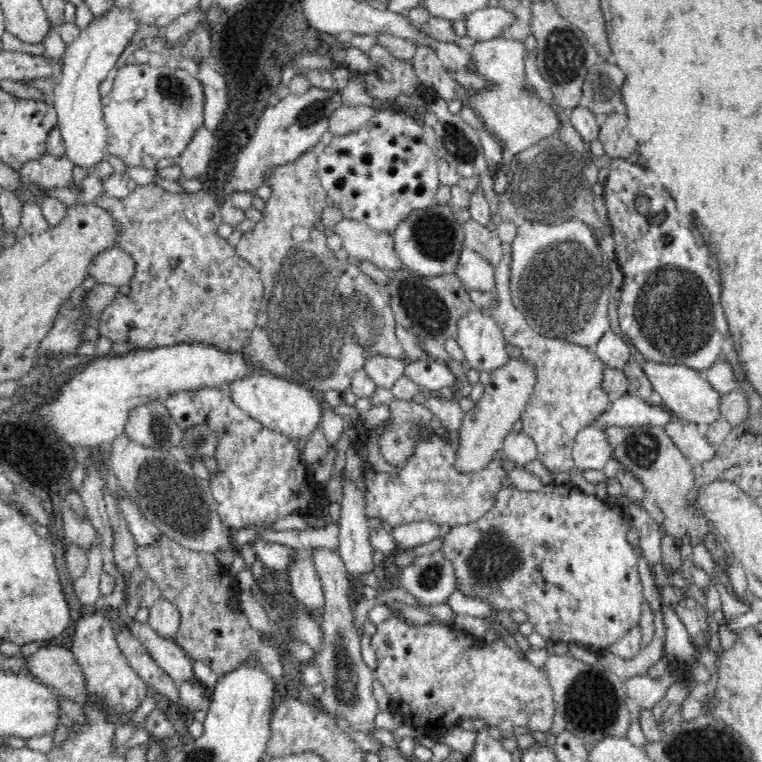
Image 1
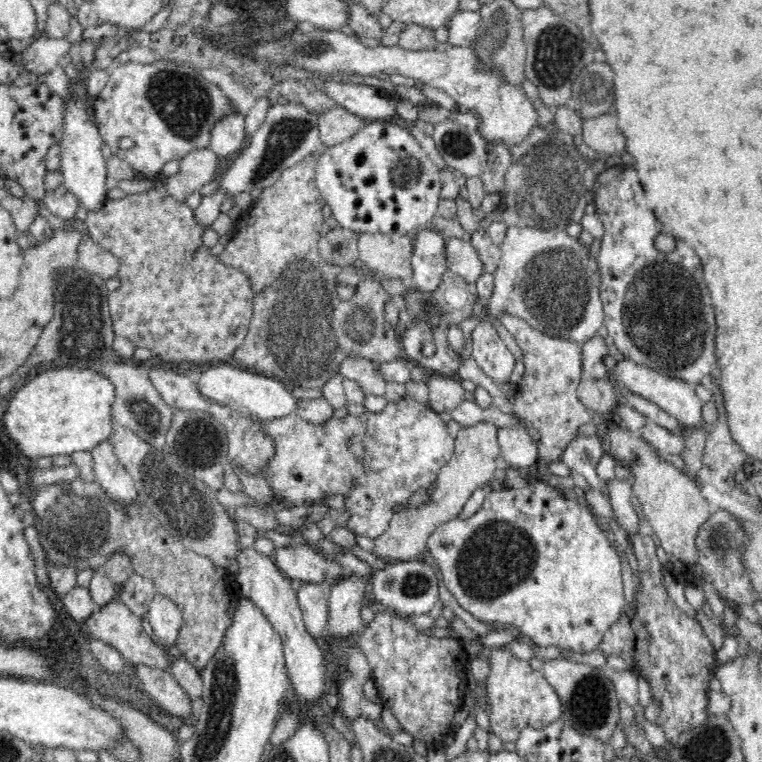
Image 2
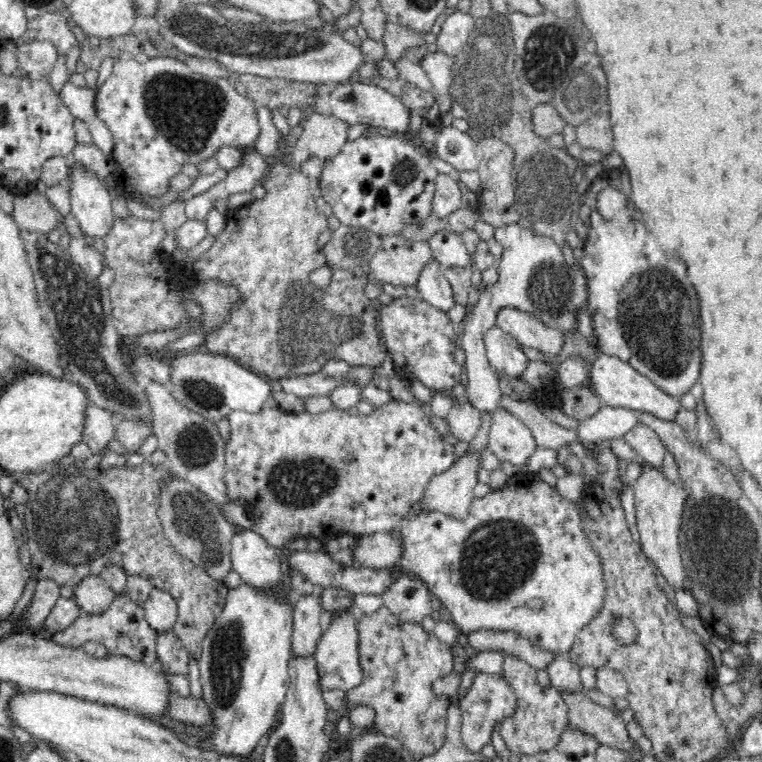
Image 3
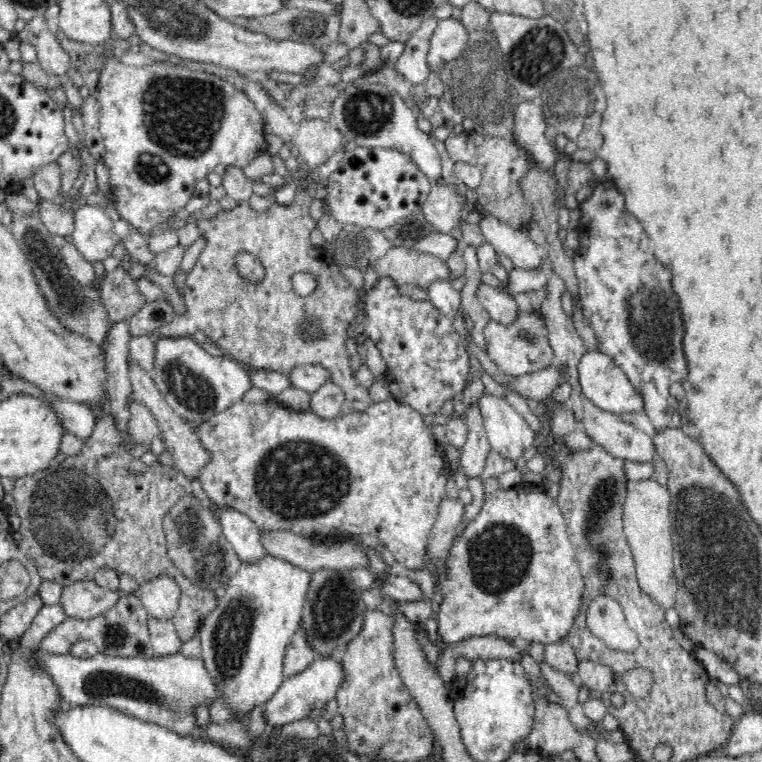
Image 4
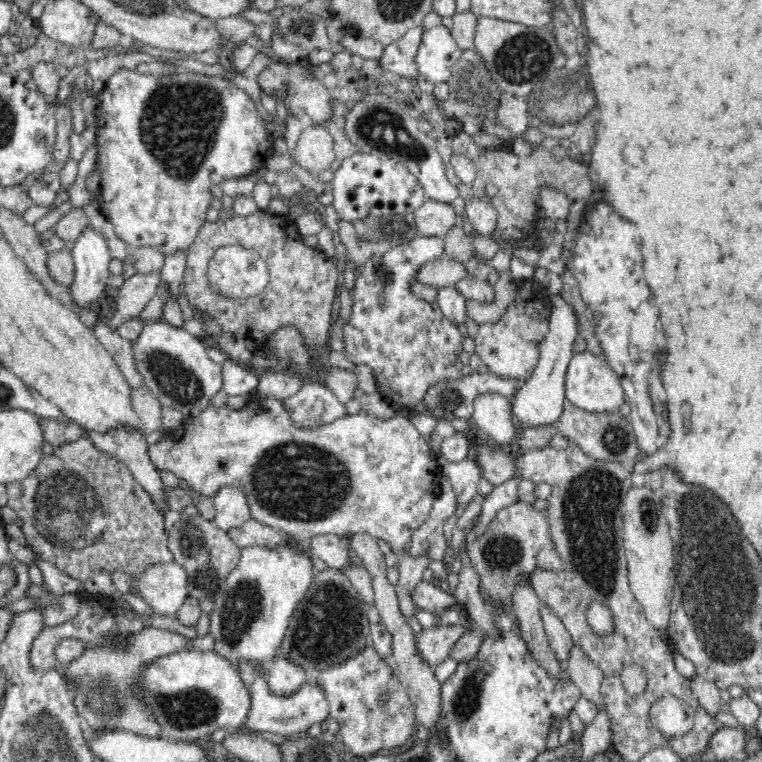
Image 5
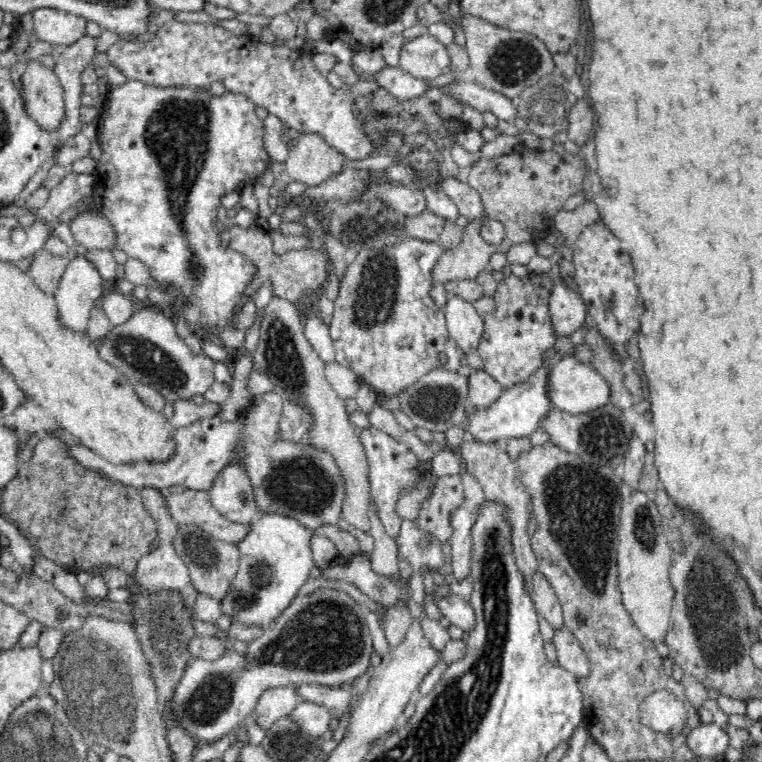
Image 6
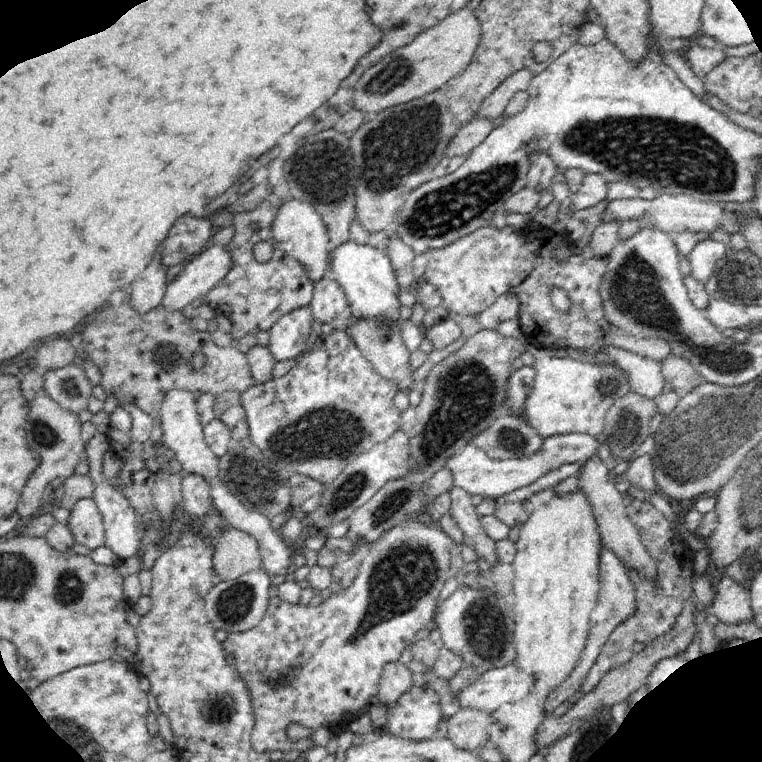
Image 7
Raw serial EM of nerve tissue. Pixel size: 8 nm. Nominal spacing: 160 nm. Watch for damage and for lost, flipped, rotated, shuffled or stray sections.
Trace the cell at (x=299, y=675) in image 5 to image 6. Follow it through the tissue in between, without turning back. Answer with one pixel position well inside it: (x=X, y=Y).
(x=277, y=703)

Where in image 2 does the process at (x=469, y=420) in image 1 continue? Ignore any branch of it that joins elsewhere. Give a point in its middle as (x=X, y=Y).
(x=477, y=455)

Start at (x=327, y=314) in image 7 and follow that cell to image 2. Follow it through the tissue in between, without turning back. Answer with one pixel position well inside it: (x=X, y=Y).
(x=520, y=451)

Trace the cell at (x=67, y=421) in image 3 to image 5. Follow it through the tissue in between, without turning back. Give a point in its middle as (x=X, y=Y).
(x=5, y=447)

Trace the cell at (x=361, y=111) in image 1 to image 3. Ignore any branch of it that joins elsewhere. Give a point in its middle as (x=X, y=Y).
(x=324, y=136)

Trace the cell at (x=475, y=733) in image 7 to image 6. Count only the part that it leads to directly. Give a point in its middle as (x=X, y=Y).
(x=48, y=271)

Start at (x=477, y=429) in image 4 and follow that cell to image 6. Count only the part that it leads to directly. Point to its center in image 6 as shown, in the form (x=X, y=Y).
(x=462, y=520)

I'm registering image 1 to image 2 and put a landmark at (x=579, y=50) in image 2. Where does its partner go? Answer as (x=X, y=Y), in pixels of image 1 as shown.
(x=579, y=50)

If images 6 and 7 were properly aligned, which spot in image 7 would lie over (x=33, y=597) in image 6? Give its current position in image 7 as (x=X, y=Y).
(x=745, y=568)

